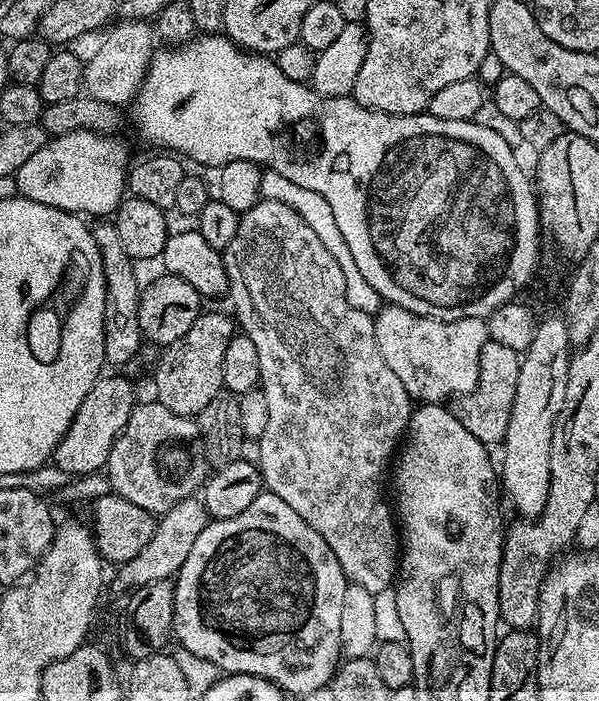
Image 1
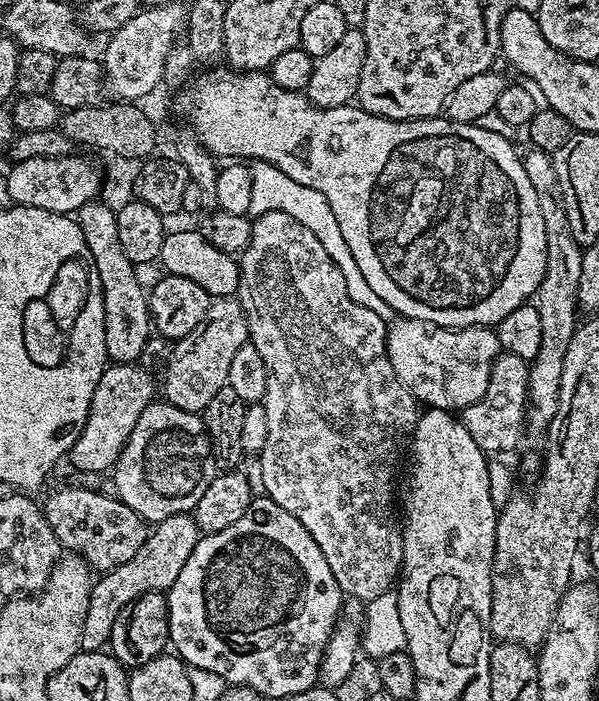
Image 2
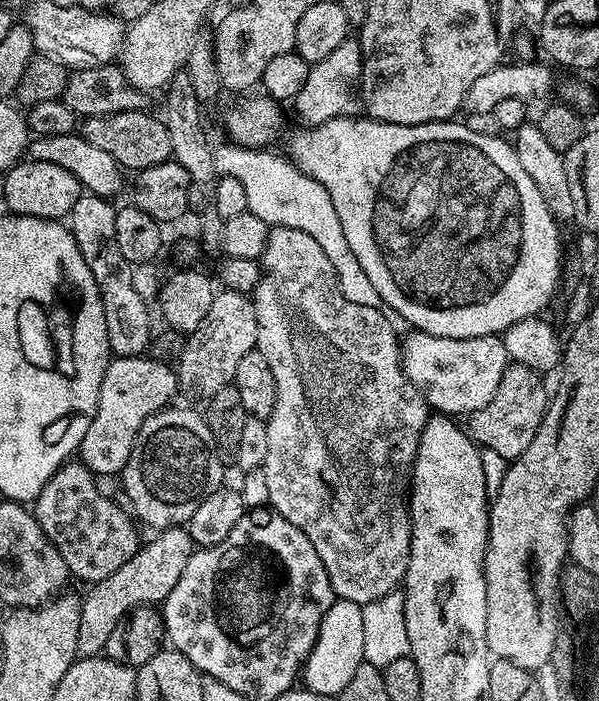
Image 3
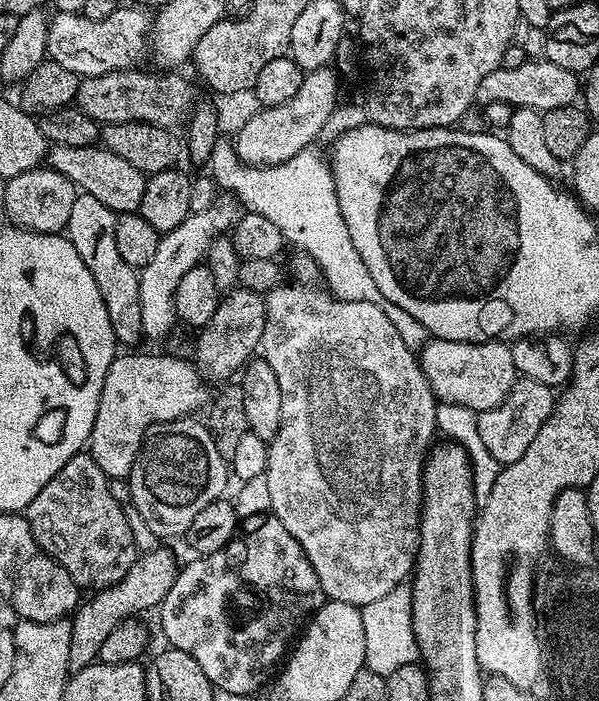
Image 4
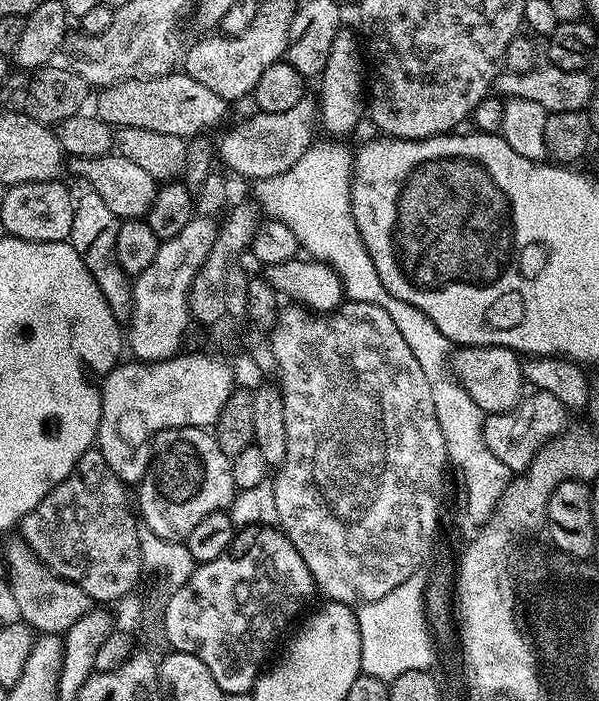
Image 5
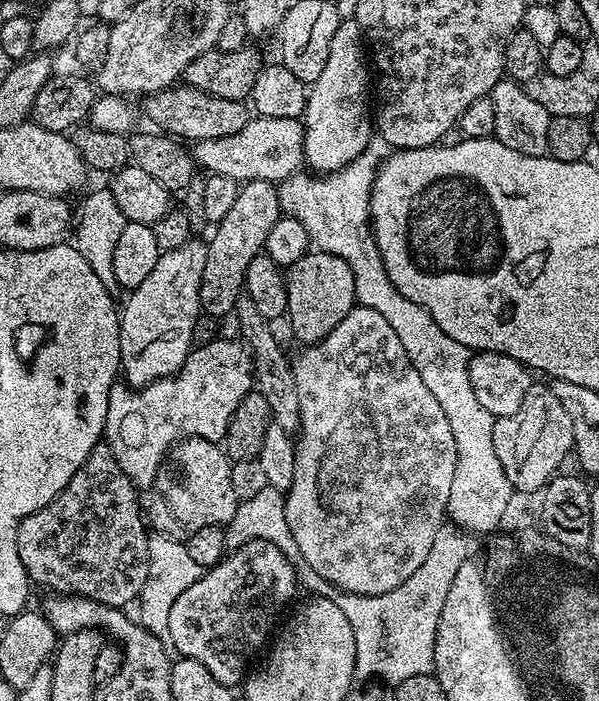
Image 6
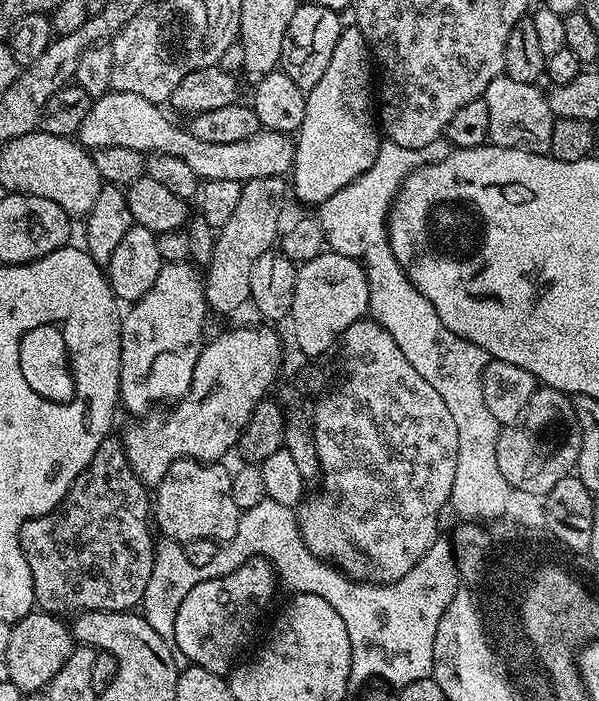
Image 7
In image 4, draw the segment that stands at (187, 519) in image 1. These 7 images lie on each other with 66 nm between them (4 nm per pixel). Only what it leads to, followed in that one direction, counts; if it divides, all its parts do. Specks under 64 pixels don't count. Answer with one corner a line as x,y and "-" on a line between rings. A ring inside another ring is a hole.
157,546
150,552
137,555
134,566
126,572
126,578
109,588
101,588
83,601
71,617
70,623
70,669
73,673
97,663
102,642
106,642
106,634
114,630
124,620
139,617
140,612
159,609
160,604
170,594
170,586
174,586
178,563
176,556
168,548

